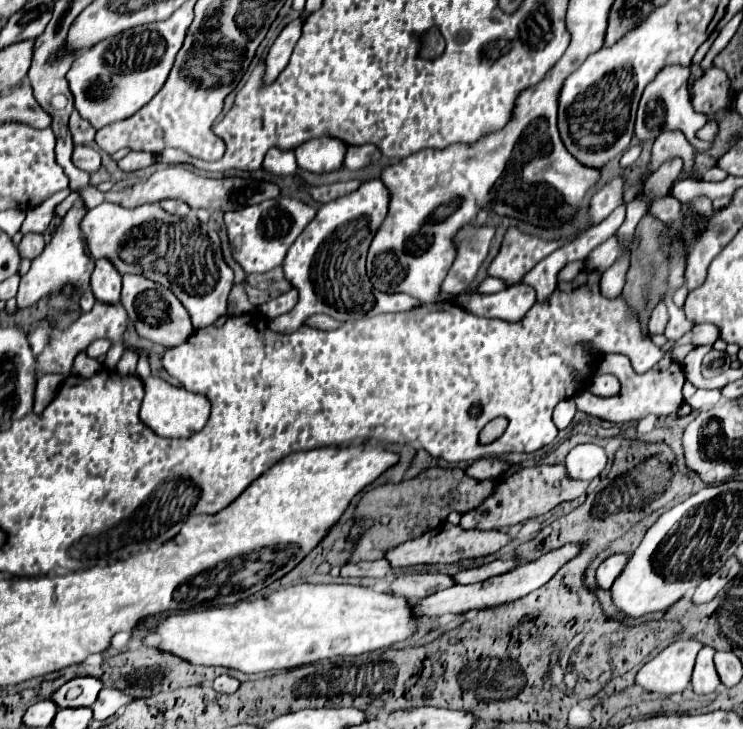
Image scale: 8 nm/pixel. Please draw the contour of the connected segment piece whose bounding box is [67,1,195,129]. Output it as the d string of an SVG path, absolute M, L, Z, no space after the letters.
M187 1L187 5L181 5L167 21L139 25L109 37L73 61L67 81L75 97L75 109L83 119L87 119L95 129L101 129L135 115L157 95L193 21L193 5L195 1Z

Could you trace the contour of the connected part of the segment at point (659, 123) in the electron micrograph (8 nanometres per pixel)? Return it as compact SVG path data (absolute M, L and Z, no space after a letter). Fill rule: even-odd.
M669 65L667 69L663 69L655 81L651 81L641 97L639 103L639 111L637 111L637 121L635 121L635 137L639 143L647 143L647 141L655 141L657 135L661 131L667 129L679 129L687 135L689 143L693 143L693 147L699 151L707 151L711 147L711 143L707 141L699 141L695 137L695 133L709 121L709 117L705 113L697 113L691 105L689 99L689 89L687 89L687 81L689 81L689 67L681 67L681 65Z

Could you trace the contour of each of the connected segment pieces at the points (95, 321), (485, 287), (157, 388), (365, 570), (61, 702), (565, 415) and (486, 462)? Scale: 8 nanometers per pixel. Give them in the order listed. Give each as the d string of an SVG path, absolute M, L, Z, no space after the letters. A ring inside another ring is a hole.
M97 301L95 307L89 313L81 313L81 317L65 331L51 331L49 333L49 343L45 347L45 351L37 357L37 371L39 373L61 373L61 375L71 375L71 367L73 367L73 359L79 351L85 351L87 345L95 339L109 339L113 345L108 350L104 365L107 369L114 370L119 357L123 355L124 340L123 334L127 331L127 323L129 317L123 309L121 303L101 303Z
M487 277L479 285L479 289L475 289L475 291L479 291L479 293L495 293L495 291L503 291L503 289L507 289L507 283L505 281L501 281L497 277Z
M149 377L145 383L145 399L141 405L141 421L161 437L191 437L201 431L211 413L211 401L201 393L175 387L161 377Z
M387 559L347 563L341 567L341 577L385 577L391 571Z
M77 677L77 679L71 679L67 681L65 685L61 685L51 701L59 707L59 709L65 709L65 707L91 707L101 691L101 681L95 679L95 677Z
M565 399L565 401L557 403L557 407L555 407L555 411L553 411L553 421L555 421L555 425L557 425L559 429L565 429L565 427L571 423L575 411L577 411L577 407L575 407L575 401L573 401L573 399Z
M498 458L479 459L465 470L465 474L471 478L483 481L491 478L498 478L501 473L509 468L507 463L504 463ZM502 466L502 472L501 472Z

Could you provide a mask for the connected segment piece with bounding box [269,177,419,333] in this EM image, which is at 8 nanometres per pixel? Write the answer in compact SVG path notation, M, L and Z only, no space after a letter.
M377 177L363 181L357 191L319 207L315 219L289 247L283 261L285 277L293 287L299 289L299 303L289 313L271 319L271 329L279 333L293 333L305 323L307 317L317 313L325 313L337 321L353 321L379 313L409 311L419 305L419 301L403 293L389 295L373 289L365 273L367 249L387 215L389 201L389 189Z

